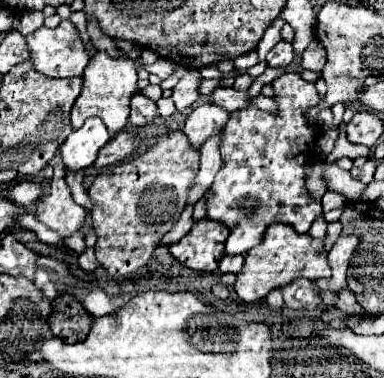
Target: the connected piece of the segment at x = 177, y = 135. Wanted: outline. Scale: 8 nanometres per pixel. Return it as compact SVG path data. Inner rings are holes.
M167 130L155 136L155 144L143 154L115 164L111 172L95 176L89 188L93 202L89 212L97 232L95 256L109 276L129 276L151 262L161 238L179 220L197 172L199 152L187 144L187 136L181 130Z

